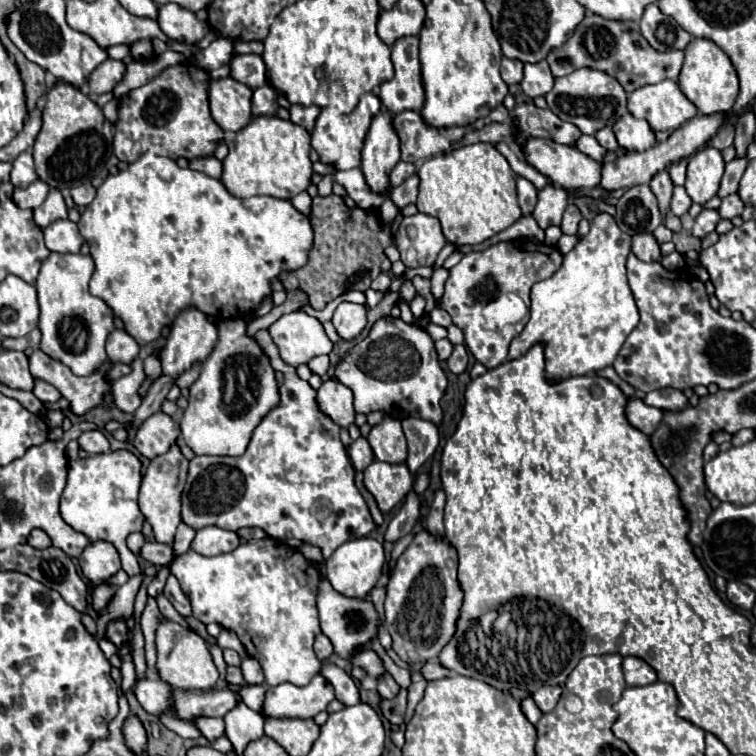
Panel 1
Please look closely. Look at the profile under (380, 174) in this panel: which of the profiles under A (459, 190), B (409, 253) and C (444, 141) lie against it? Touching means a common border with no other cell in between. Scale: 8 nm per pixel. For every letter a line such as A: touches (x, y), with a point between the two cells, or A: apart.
A: apart
B: apart
C: touches (398, 137)

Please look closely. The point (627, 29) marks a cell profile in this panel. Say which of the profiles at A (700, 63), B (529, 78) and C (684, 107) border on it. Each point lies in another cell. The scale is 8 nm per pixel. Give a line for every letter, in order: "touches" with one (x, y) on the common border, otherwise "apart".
A: touches (681, 65)
B: touches (550, 68)
C: touches (652, 84)

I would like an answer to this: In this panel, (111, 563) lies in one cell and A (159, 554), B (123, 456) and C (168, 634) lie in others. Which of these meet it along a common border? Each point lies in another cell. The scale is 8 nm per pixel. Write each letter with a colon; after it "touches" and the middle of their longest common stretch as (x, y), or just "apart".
A: apart
B: touches (114, 547)
C: apart

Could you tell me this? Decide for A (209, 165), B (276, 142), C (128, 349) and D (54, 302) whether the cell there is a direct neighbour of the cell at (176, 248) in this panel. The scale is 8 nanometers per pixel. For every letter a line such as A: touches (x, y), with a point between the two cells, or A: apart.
A: touches (203, 173)
B: touches (252, 196)
C: touches (132, 337)
D: touches (95, 295)

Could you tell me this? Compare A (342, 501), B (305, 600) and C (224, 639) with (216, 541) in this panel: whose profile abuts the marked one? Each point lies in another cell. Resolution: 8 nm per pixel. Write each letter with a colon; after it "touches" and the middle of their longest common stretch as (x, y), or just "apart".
A: touches (218, 527)
B: touches (216, 554)
C: apart

